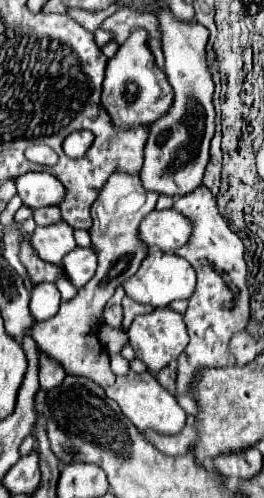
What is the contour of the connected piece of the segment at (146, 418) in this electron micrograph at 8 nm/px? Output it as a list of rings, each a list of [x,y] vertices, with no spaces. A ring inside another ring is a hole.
[[[129,372],[127,376],[117,376],[115,384],[109,386],[105,392],[111,400],[115,400],[119,404],[123,414],[137,426],[139,432],[151,430],[151,432],[157,432],[163,436],[173,436],[173,434],[179,434],[185,426],[185,420],[187,420],[185,410],[177,404],[173,394],[165,392],[157,384],[157,380],[153,378],[151,372],[143,372],[143,374]]]

